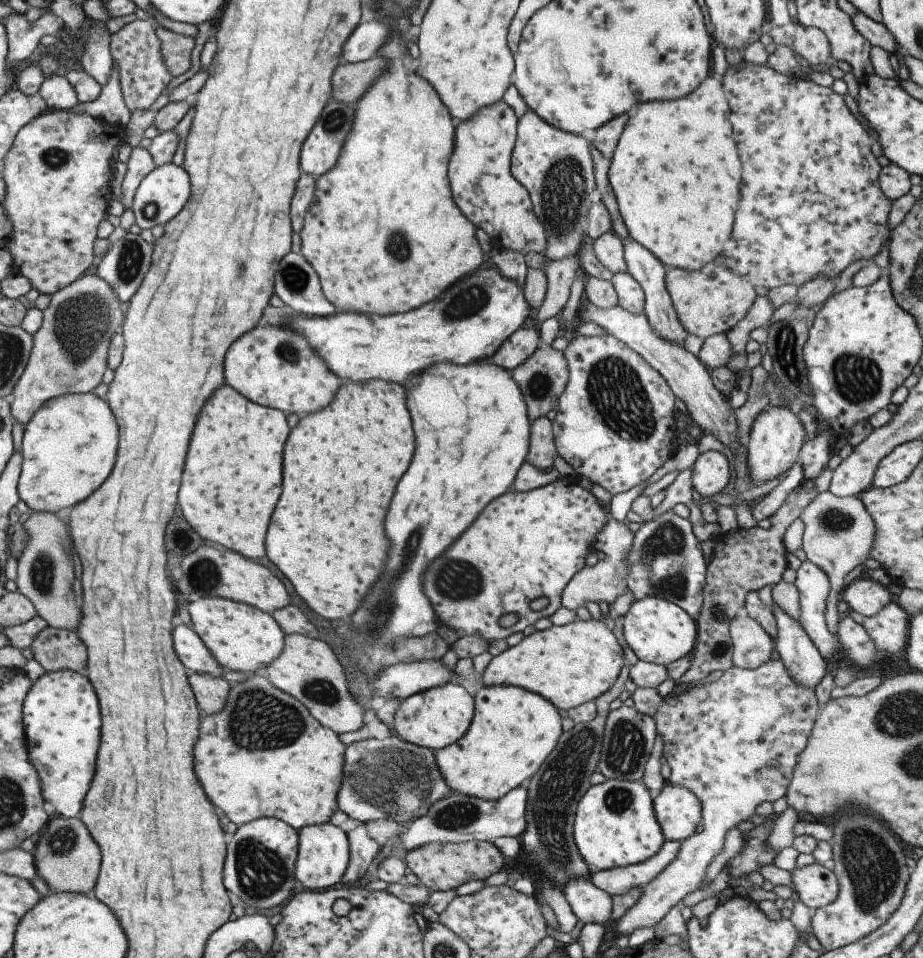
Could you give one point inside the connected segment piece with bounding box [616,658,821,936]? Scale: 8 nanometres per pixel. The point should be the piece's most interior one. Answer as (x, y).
(733, 743)

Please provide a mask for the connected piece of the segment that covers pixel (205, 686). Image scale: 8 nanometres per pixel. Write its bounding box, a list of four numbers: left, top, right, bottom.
[189,674,230,714]

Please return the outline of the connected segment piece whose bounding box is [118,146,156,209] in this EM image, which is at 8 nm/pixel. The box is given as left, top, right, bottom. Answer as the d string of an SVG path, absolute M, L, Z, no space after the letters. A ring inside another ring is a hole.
M135 147L131 149L131 153L126 163L126 171L121 183L121 196L119 202L124 208L129 208L132 205L133 195L139 183L156 165L149 154L147 148Z

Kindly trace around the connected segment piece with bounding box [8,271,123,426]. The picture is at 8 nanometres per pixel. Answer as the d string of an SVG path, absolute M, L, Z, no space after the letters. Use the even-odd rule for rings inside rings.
M92 271L51 295L48 306L42 310L41 326L31 335L27 364L8 397L13 421L25 426L47 400L71 393L92 392L107 368L106 352L115 330L114 318L123 318L120 304L109 284Z

